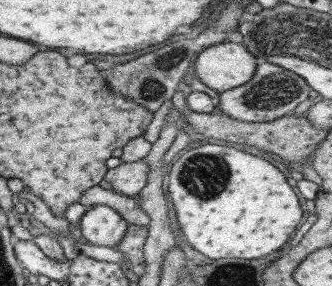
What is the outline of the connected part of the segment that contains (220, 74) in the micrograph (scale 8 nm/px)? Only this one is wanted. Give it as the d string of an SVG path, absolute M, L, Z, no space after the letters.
M224 40L198 52L193 73L204 86L221 93L248 82L255 66L254 56L242 43Z

